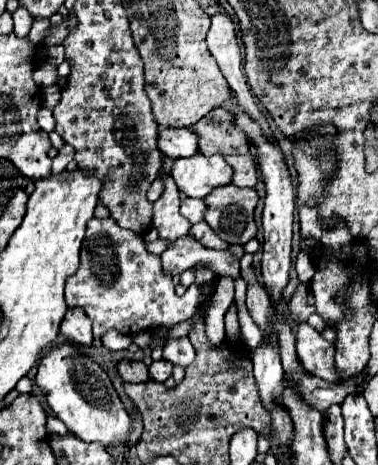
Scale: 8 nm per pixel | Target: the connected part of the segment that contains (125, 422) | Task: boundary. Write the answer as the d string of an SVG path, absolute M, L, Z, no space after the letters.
M60 343L40 359L36 383L46 393L46 401L54 415L64 421L68 431L84 443L96 441L108 447L128 441L132 433L132 417L126 413L114 385L100 365L78 351L72 343Z

